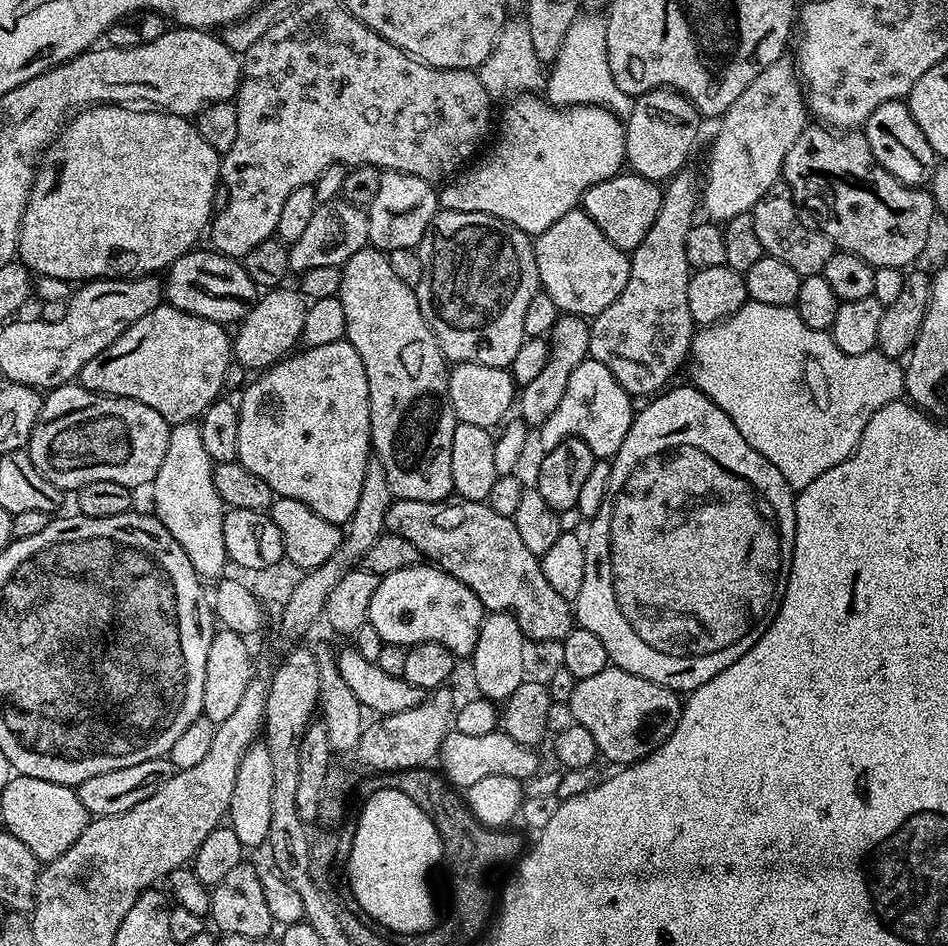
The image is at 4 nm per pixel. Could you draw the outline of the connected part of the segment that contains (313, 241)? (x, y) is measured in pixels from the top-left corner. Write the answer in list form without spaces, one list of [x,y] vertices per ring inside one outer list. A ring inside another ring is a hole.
[[[343,198],[317,203],[314,218],[306,225],[302,238],[291,244],[288,250],[288,267],[299,274],[315,270],[317,266],[344,265],[358,250],[369,247],[368,214],[365,209],[357,208]]]

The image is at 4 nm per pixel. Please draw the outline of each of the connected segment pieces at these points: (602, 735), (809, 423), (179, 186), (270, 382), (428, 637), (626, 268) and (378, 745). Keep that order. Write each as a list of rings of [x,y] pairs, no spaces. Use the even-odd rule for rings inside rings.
[[[609,666],[598,670],[591,678],[577,680],[574,694],[570,694],[567,704],[575,723],[586,726],[598,746],[600,756],[608,759],[612,766],[637,764],[646,758],[678,726],[682,700],[677,693],[658,686],[638,674],[626,674],[626,670]]]
[[[749,300],[747,304],[743,304],[735,314],[726,317],[725,320],[701,327],[693,335],[690,360],[691,364],[693,363],[691,383],[708,395],[727,414],[730,422],[734,422],[734,426],[738,426],[738,434],[742,434],[742,438],[746,438],[746,442],[750,442],[750,446],[754,446],[754,450],[758,450],[758,454],[762,454],[762,458],[766,458],[774,466],[778,466],[778,474],[782,474],[782,478],[786,478],[786,482],[794,490],[810,486],[810,482],[814,482],[814,478],[818,478],[818,474],[826,474],[831,468],[844,463],[846,458],[850,458],[858,446],[858,442],[862,438],[862,430],[866,430],[870,418],[874,418],[878,414],[878,410],[897,403],[905,395],[904,369],[900,360],[892,360],[879,350],[873,350],[866,354],[842,354],[842,350],[838,350],[838,346],[834,342],[831,331],[810,330],[810,326],[806,326],[800,315],[796,313],[795,307],[766,306],[766,302]]]
[[[98,104],[91,108],[85,108],[83,112],[73,116],[67,124],[64,125],[59,137],[59,143],[64,143],[64,161],[60,164],[60,173],[55,176],[54,173],[48,172],[39,177],[36,183],[32,185],[32,194],[28,198],[28,205],[24,211],[24,218],[20,223],[20,246],[18,249],[19,263],[25,264],[29,272],[36,276],[49,276],[50,278],[62,278],[69,282],[87,282],[89,280],[133,280],[135,276],[150,276],[153,274],[163,273],[178,258],[182,258],[182,254],[193,251],[197,247],[196,244],[200,240],[200,235],[205,235],[206,229],[209,227],[210,221],[214,215],[212,211],[212,203],[214,202],[215,187],[222,183],[220,178],[220,161],[221,153],[214,150],[214,146],[210,146],[210,142],[206,142],[206,138],[202,138],[202,134],[198,134],[195,123],[189,117],[175,116],[172,112],[162,112],[159,110],[141,110],[136,106],[125,106],[122,104]]]
[[[347,339],[330,342],[330,346],[305,347],[303,351],[289,354],[271,368],[263,369],[257,375],[260,377],[239,393],[238,462],[258,474],[276,496],[298,498],[298,502],[306,502],[326,522],[344,526],[354,514],[354,506],[358,506],[366,462],[372,452],[366,366],[362,366],[358,350]]]
[[[435,566],[424,567],[419,569],[420,576],[397,574],[383,577],[378,590],[374,590],[374,598],[370,598],[368,623],[374,626],[374,630],[378,630],[378,634],[382,634],[386,644],[411,646],[422,642],[438,642],[450,649],[457,658],[471,657],[478,642],[478,630],[486,615],[482,602],[476,597],[474,590],[470,590],[470,586],[458,582],[458,578],[454,578],[449,572]]]
[[[583,210],[562,214],[562,218],[554,222],[554,226],[550,226],[535,237],[534,247],[540,288],[552,299],[554,306],[561,313],[570,316],[591,318],[606,310],[606,306],[610,306],[610,302],[614,302],[614,298],[622,294],[622,289],[626,287],[626,278],[630,278],[629,253],[623,248],[614,246],[614,242],[610,242],[610,238],[606,238],[606,234],[598,230],[598,222],[594,222],[594,218],[590,218]]]
[[[451,687],[437,688],[425,695],[418,706],[410,710],[380,716],[367,724],[357,735],[355,757],[358,756],[371,771],[401,772],[407,768],[422,768],[431,765],[439,757],[442,742],[454,724]]]

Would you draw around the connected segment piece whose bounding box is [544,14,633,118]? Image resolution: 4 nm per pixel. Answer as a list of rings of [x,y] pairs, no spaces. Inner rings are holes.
[[[578,16],[566,32],[562,48],[549,67],[545,97],[553,107],[571,107],[573,104],[597,104],[608,108],[621,118],[627,118],[632,109],[633,97],[618,90],[610,71],[606,52],[606,30],[603,17]]]

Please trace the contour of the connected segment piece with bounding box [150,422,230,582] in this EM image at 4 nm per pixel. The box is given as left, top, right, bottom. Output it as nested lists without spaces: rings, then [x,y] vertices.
[[[196,422],[171,425],[170,442],[166,446],[166,458],[150,485],[152,504],[157,520],[170,530],[174,542],[186,550],[190,566],[205,581],[212,582],[225,575],[224,567],[230,561],[226,554],[226,542],[222,542],[222,522],[226,506],[214,486],[214,474],[210,454],[202,443],[200,425]]]

